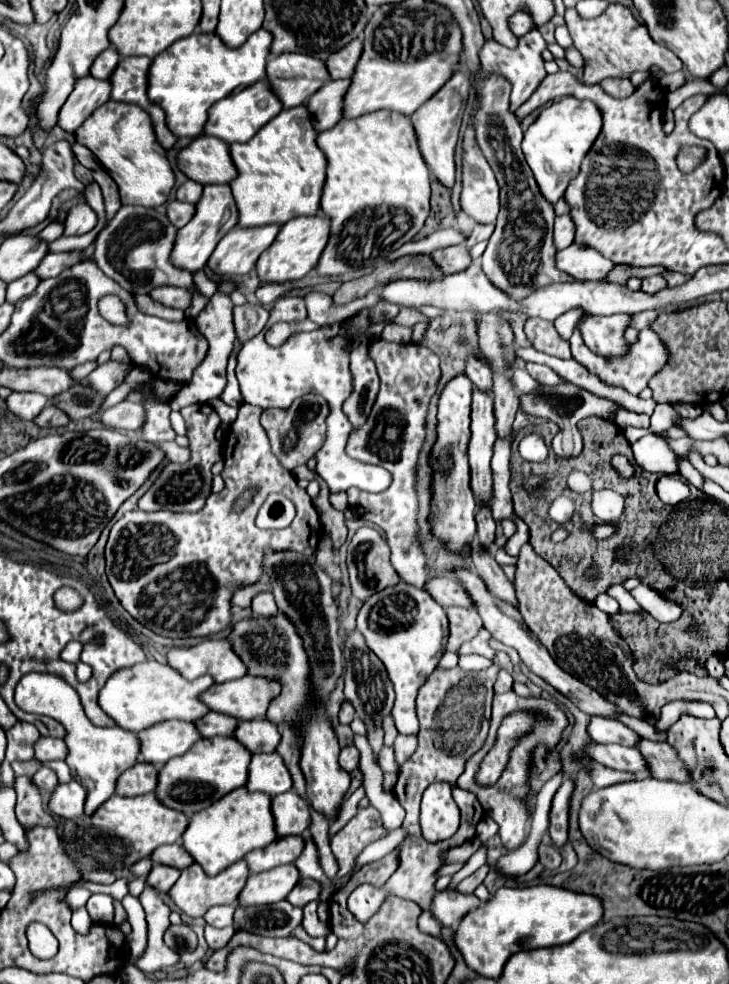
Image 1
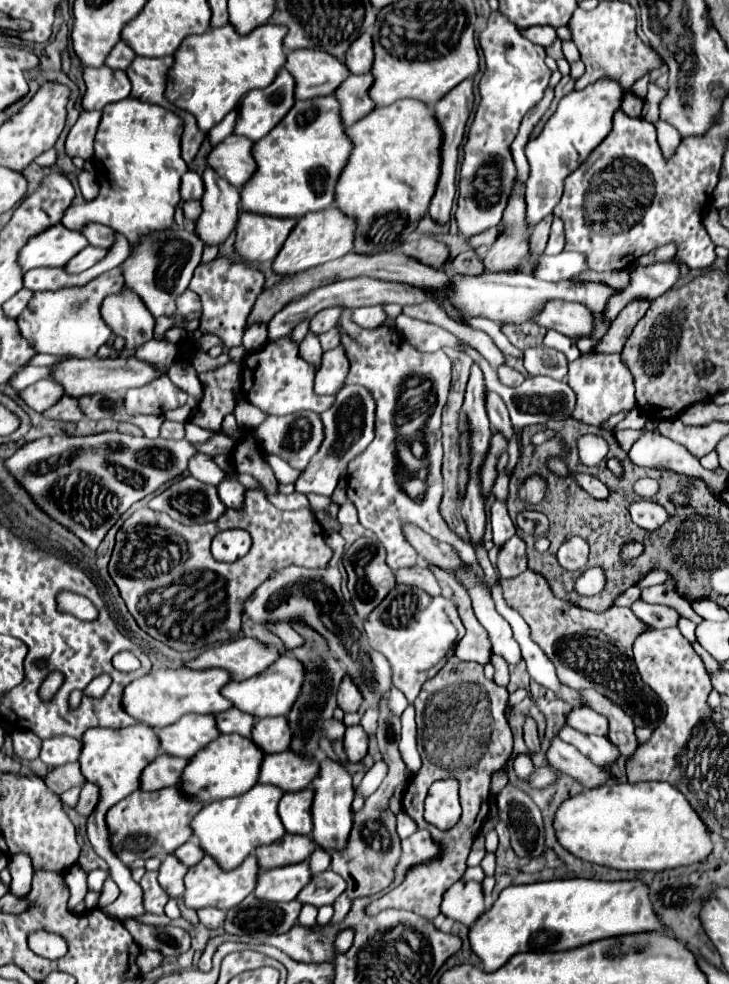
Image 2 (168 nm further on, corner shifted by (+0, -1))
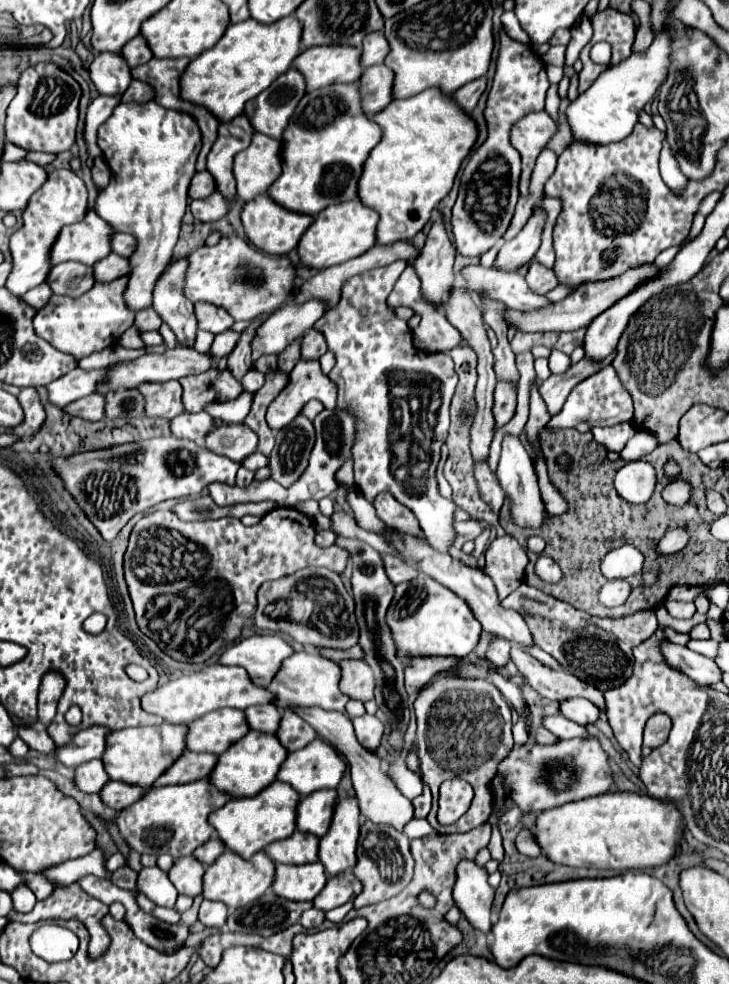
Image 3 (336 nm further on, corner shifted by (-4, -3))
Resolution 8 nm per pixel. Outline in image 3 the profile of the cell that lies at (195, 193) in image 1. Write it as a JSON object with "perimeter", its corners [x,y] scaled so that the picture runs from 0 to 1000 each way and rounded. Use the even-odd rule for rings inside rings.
{"perimeter":[[[274,174],[263,180],[258,198],[261,198],[261,202],[280,202],[280,200],[288,200],[294,194],[296,194],[294,180],[285,174]]]}

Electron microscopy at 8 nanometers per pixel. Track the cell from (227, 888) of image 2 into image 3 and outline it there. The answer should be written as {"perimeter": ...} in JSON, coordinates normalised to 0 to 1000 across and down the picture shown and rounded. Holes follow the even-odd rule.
{"perimeter":[[[310,863],[296,873],[296,877],[291,877],[283,883],[277,910],[291,916],[305,916],[313,920],[313,926],[321,926],[324,922],[335,922],[335,918],[357,914],[357,910],[362,910],[362,905],[373,899],[376,885],[379,885],[379,879],[362,865],[354,865],[346,873],[329,873],[329,869]]]}

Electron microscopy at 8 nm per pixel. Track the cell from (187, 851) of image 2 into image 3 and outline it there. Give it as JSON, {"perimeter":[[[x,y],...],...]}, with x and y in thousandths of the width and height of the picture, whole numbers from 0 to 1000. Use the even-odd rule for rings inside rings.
{"perimeter":[[[291,851],[285,857],[280,857],[280,861],[272,861],[272,863],[266,865],[266,869],[269,869],[269,873],[274,873],[280,879],[291,879],[291,877],[302,871],[302,867],[307,867],[307,865],[310,865],[307,857],[305,857],[299,851]]]}

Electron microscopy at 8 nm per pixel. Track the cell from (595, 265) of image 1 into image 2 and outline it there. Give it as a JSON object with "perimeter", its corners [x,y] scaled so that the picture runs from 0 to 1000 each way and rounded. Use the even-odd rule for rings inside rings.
{"perimeter":[[[768,257],[760,261],[743,259],[738,265],[735,282],[746,286],[768,286],[768,284],[785,284],[798,279],[801,275],[809,275],[807,265],[798,257]]]}

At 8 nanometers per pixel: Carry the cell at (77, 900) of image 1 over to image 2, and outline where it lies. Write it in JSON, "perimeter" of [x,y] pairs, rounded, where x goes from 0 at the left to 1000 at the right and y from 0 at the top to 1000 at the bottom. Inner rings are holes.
{"perimeter":[[[140,883],[123,885],[123,887],[121,887],[121,903],[123,903],[123,905],[137,905],[145,891],[148,891],[148,887],[140,885]]]}

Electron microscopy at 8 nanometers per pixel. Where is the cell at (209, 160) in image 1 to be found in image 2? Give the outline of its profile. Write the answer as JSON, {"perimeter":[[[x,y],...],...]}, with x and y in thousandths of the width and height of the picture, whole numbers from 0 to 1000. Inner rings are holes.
{"perimeter":[[[316,137],[283,158],[283,168],[321,190],[332,190],[351,172],[343,149],[346,143],[337,139]]]}

